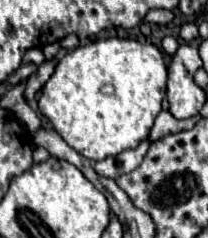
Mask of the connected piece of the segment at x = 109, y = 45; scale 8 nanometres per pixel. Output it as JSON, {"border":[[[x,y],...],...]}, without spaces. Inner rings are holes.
{"border":[[[107,38],[87,46],[79,46],[67,52],[49,82],[43,86],[39,96],[39,110],[51,122],[51,126],[59,132],[59,136],[81,156],[97,162],[109,156],[117,156],[125,150],[137,148],[143,140],[147,140],[151,126],[161,112],[161,102],[165,98],[167,86],[167,62],[159,48],[153,44],[141,44],[137,40],[121,40],[121,38]],[[111,82],[115,84],[115,94],[107,96],[99,92],[99,86]]]}

